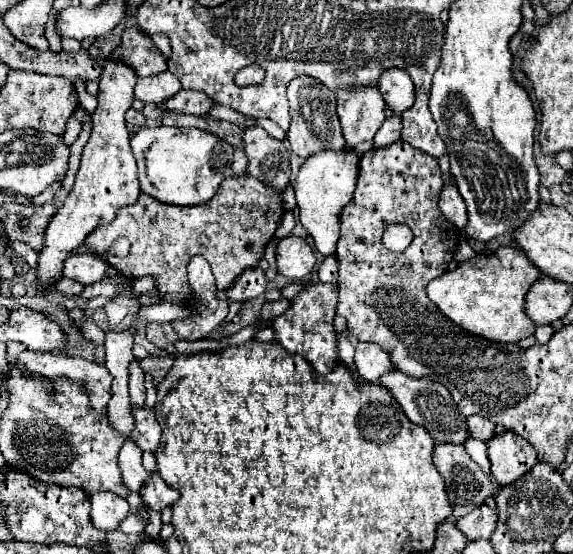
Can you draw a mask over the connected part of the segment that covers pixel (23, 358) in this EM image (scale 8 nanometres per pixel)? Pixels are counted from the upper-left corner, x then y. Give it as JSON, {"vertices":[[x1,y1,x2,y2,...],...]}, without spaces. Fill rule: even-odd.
{"vertices":[[32,351,20,353,16,367,28,369,32,373,40,373,50,379,66,377,66,379,78,381,82,385,82,389,86,391,90,405,99,415,105,413,111,397,112,384,112,375,108,373,106,367,100,367,82,357,66,357,66,355,58,355,58,353,38,355]]}

